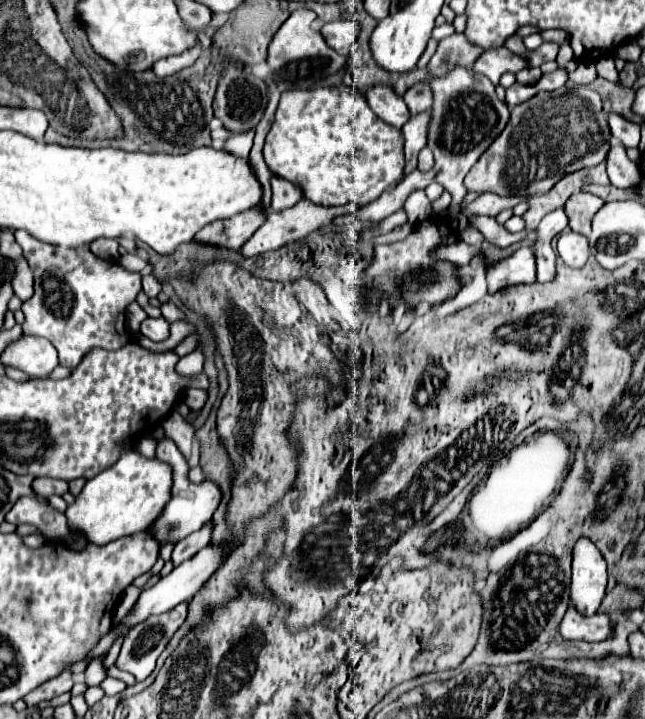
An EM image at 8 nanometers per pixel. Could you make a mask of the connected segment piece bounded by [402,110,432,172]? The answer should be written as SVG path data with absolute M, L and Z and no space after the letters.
M420 112L414 114L404 126L404 138L406 138L406 158L408 158L408 172L412 172L416 168L416 160L418 160L418 152L428 144L428 128L432 122L432 112Z

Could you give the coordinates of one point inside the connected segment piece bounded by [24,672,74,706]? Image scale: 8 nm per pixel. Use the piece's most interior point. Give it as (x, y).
(63, 683)

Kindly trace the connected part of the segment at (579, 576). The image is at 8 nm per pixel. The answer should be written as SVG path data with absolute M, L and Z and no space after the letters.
M580 538L572 552L570 600L584 614L594 616L606 592L606 560L592 540Z

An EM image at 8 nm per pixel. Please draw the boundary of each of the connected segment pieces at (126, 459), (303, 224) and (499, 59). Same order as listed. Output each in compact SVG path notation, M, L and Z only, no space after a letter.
M130 450L130 454L122 454L116 466L110 466L108 470L102 470L92 480L88 480L76 500L68 504L68 528L74 532L82 532L86 540L96 546L104 546L122 536L142 532L156 520L156 514L166 506L170 498L170 488L172 470L168 464L156 458L140 458L140 454L134 454L134 450Z
M300 200L296 206L282 210L282 212L268 212L264 224L252 234L252 238L240 248L240 256L244 258L256 258L260 254L266 254L270 250L278 250L286 244L298 242L302 238L306 238L308 234L312 234L314 230L320 230L324 224L330 224L332 218L340 216L340 214L356 214L358 206L338 206L338 208L324 208L324 206L316 206L308 200Z
M502 46L500 50L488 50L488 52L484 52L478 58L478 62L472 66L472 70L476 74L484 74L486 78L490 78L492 84L498 84L498 80L500 80L500 76L504 72L518 72L524 66L526 66L524 58L516 56L506 46Z

